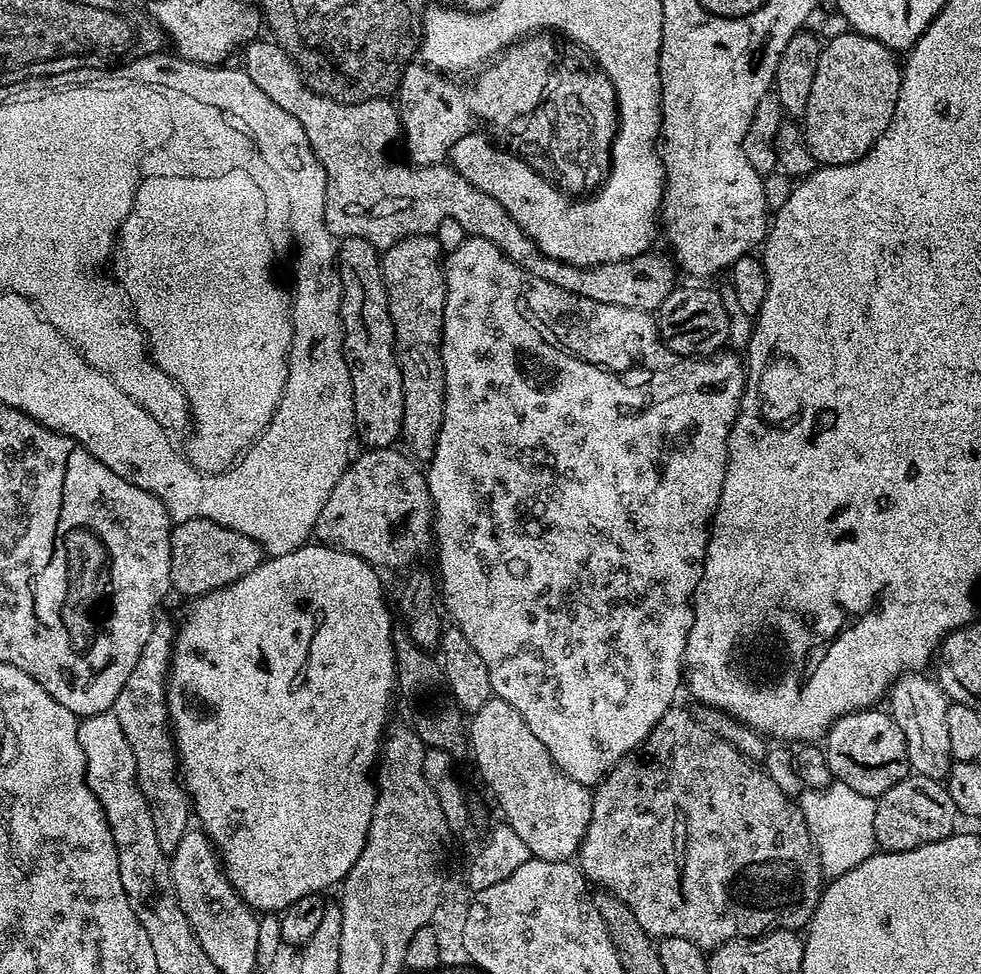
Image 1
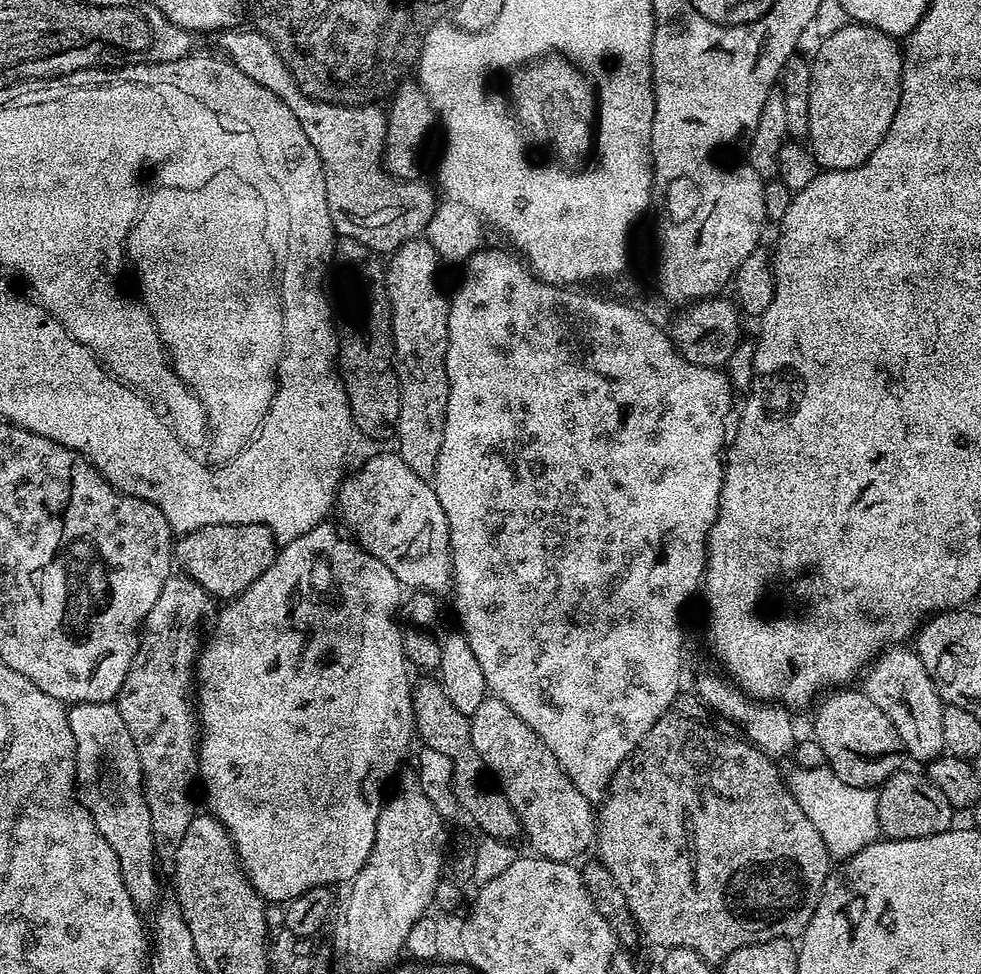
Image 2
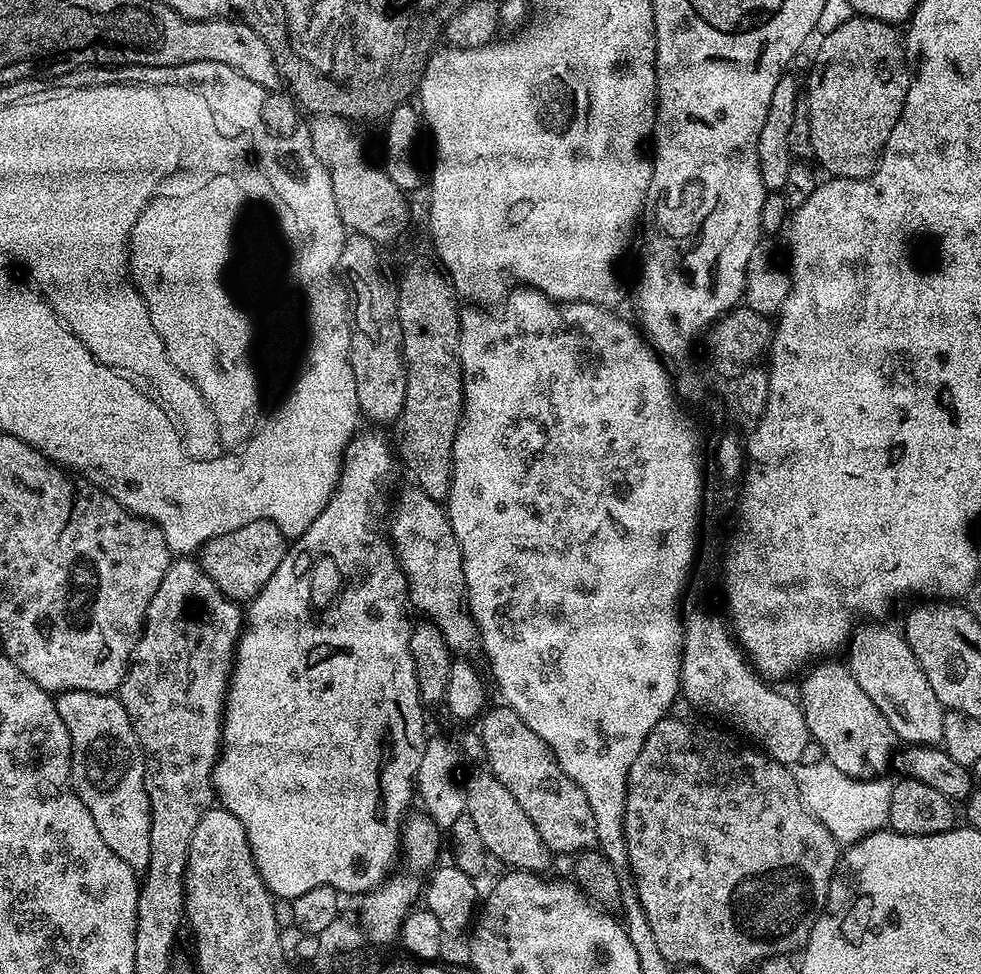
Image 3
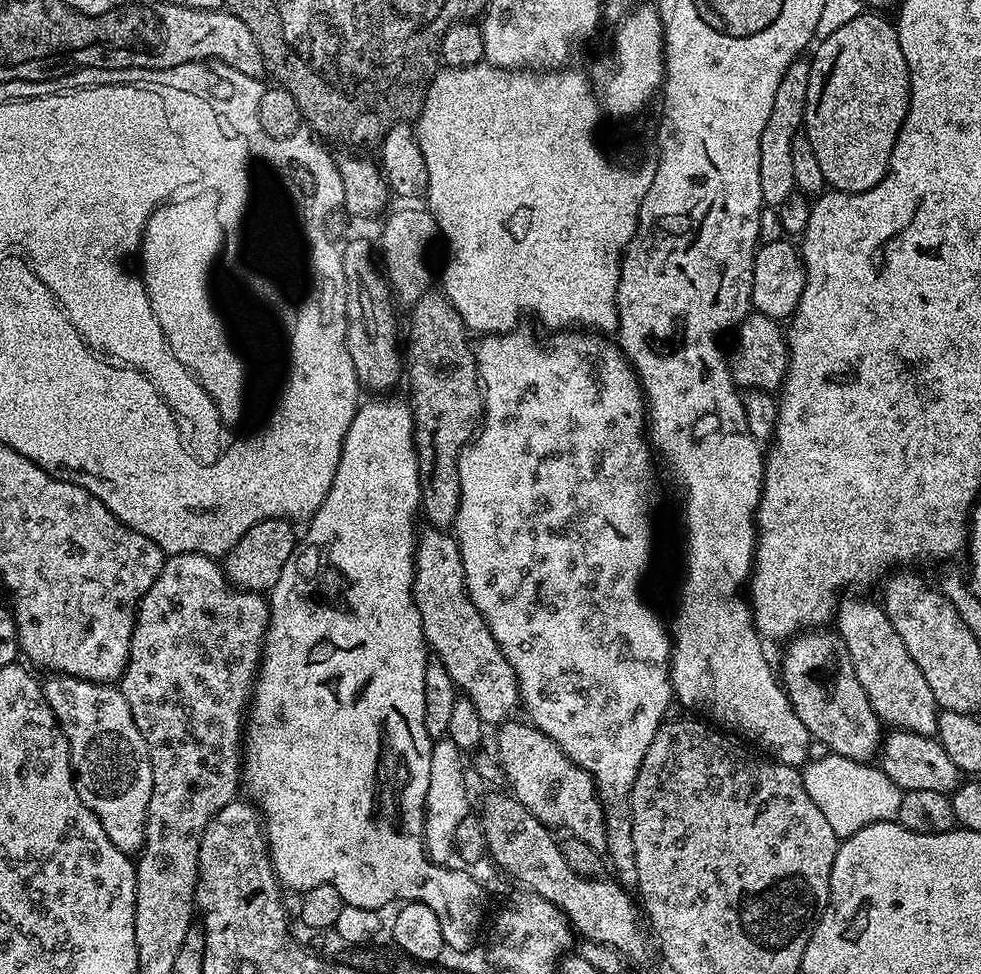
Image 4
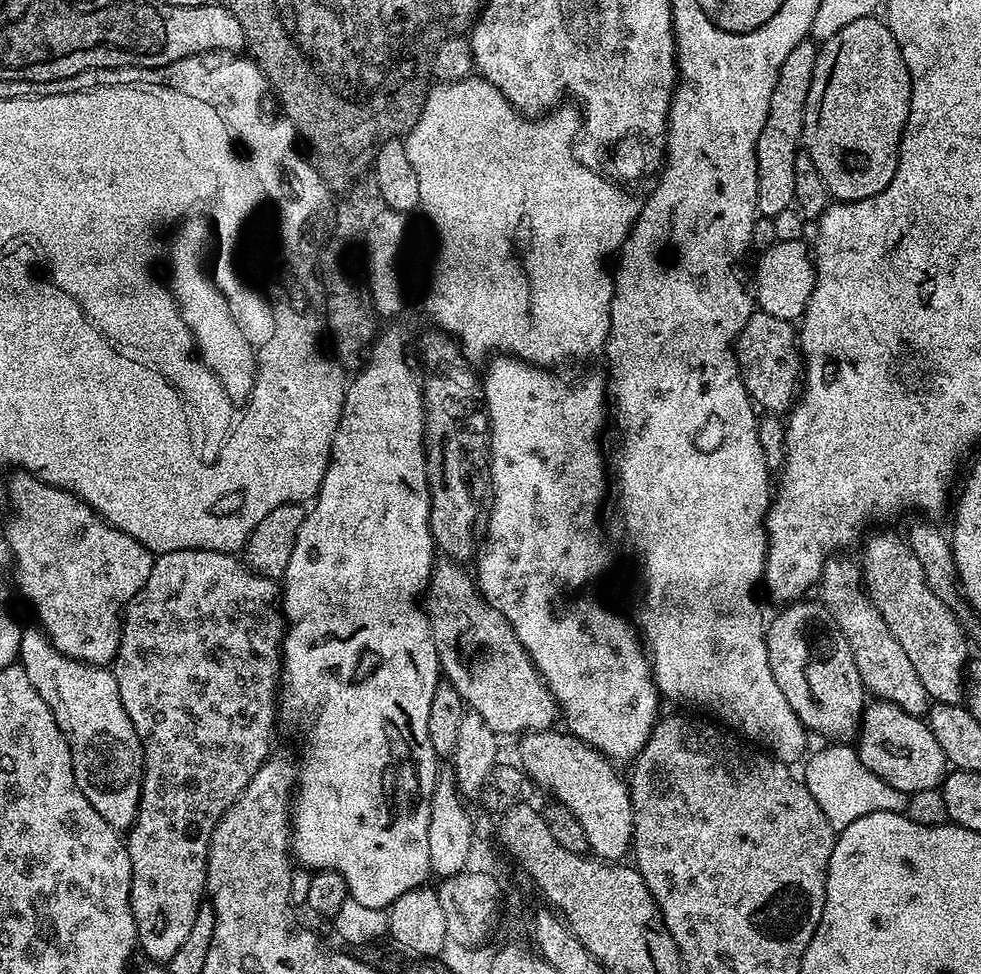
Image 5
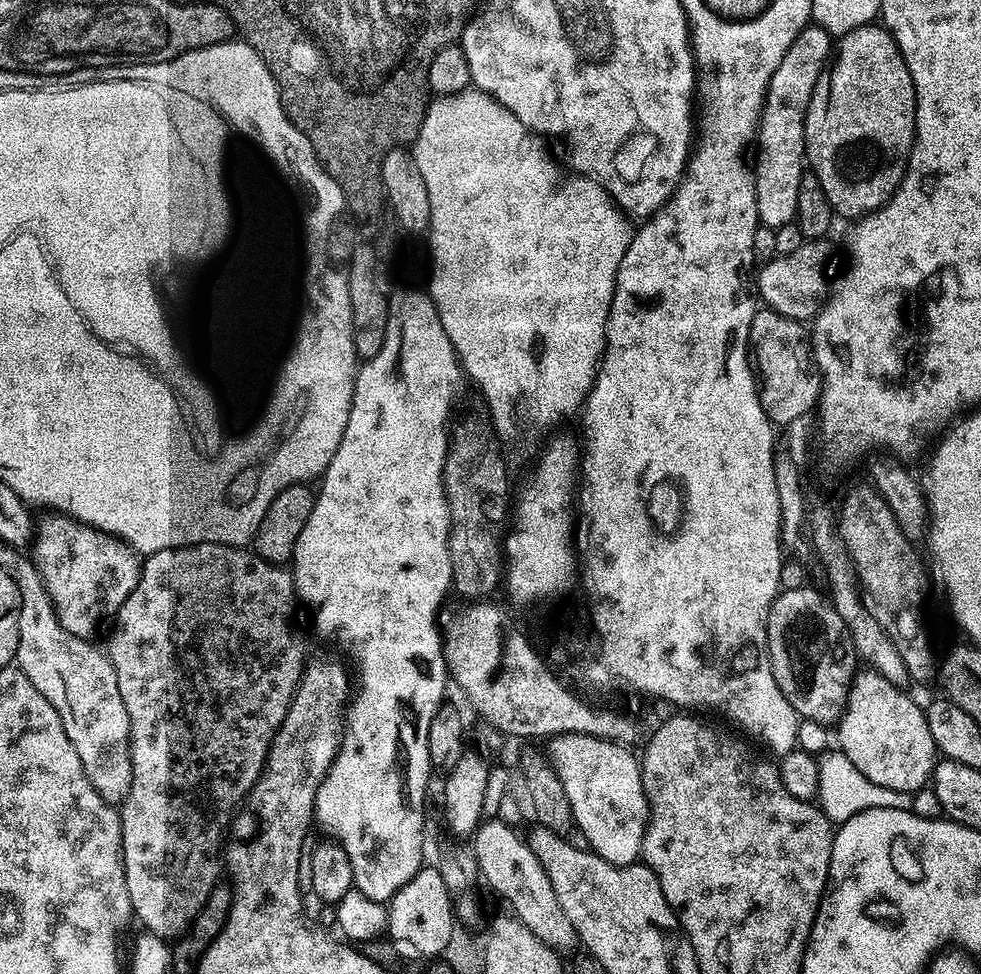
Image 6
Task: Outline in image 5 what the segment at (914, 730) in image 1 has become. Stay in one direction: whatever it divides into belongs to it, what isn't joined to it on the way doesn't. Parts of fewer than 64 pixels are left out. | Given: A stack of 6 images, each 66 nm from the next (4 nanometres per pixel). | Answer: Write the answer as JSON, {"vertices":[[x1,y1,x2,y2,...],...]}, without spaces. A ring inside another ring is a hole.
{"vertices":[[833,554,824,564,818,585,819,599,825,608,831,611,836,625,846,634,850,642,850,650,854,654,854,662,860,671,865,689,873,692,873,697,888,700,896,704,906,714,923,717,930,707,928,691,922,686,922,678,918,678,918,670,906,658,906,650,898,646,898,638,890,634,890,626,886,626,886,618,874,606,864,586,864,577,859,563,856,564,848,554]]}

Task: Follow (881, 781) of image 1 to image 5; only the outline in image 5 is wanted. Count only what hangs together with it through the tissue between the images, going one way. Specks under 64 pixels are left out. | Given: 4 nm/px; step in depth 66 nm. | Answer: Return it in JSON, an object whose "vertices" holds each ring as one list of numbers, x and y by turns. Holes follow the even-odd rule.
{"vertices":[[801,598,785,607,776,617,771,617,767,625,768,657,770,670,774,674,774,682,778,682,778,690,786,694,786,702,790,702,790,710,798,714,808,732,822,734,829,742,852,742,861,731,866,707,866,689,858,666,854,662,854,654,850,650,850,642,846,634,836,625,831,611,823,603,812,598]]}

